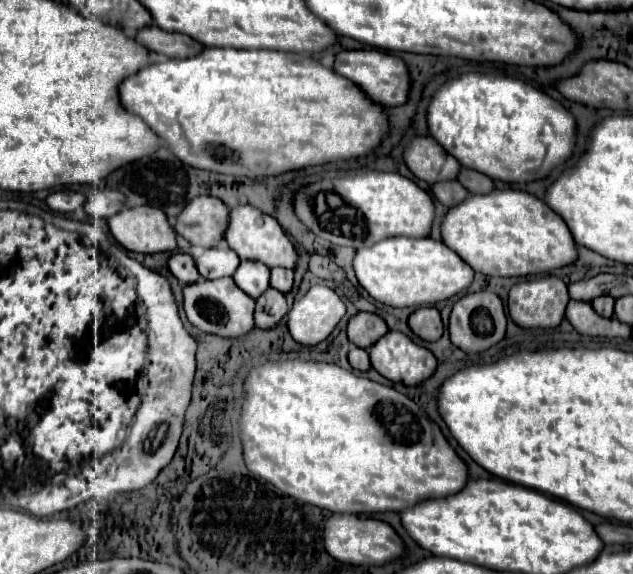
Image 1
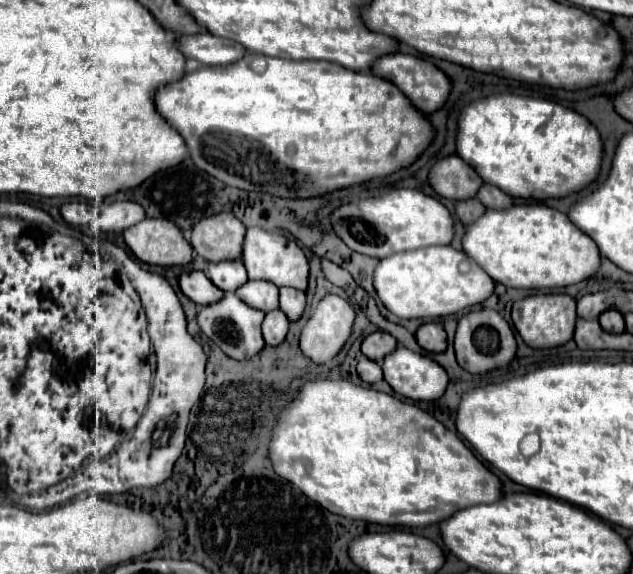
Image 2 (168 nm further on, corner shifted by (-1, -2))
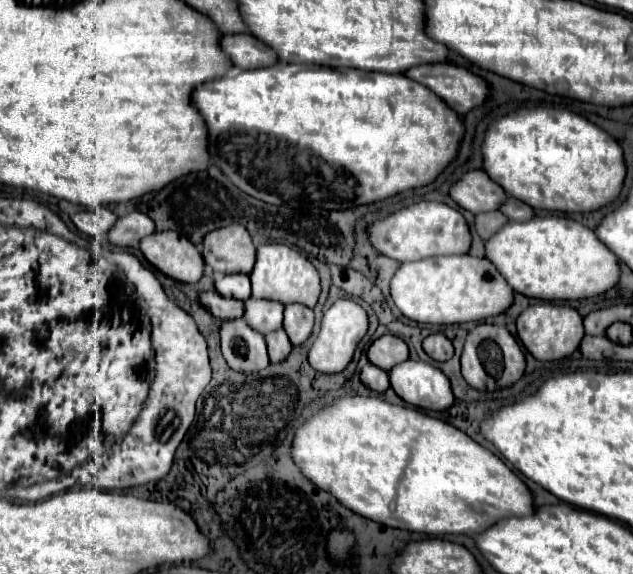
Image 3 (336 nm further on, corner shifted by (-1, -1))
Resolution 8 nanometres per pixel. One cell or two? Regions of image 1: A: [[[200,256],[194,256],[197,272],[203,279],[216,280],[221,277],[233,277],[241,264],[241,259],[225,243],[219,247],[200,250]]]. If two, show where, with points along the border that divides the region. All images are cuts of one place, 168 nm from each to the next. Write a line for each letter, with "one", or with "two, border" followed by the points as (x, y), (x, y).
A: one

